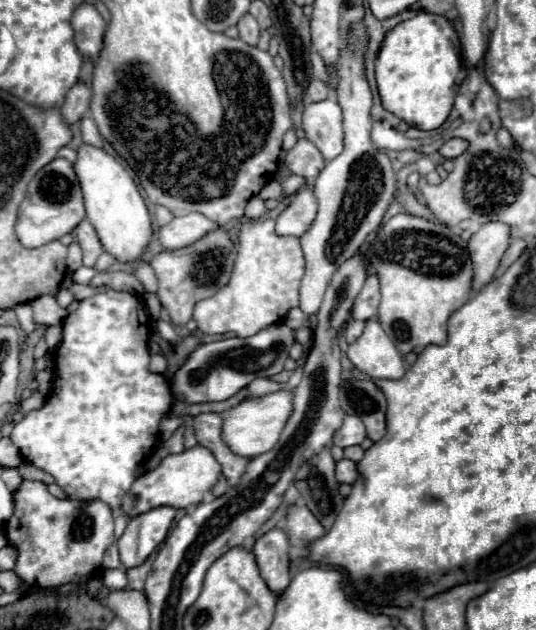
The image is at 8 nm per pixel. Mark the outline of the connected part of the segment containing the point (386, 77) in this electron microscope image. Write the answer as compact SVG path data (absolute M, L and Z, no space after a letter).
M425 11L401 21L385 35L375 61L375 77L387 111L417 129L431 131L441 127L447 121L453 99L465 79L461 43L451 21Z

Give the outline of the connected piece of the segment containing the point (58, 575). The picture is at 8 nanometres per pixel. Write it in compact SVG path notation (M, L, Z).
M23 481L13 493L15 513L5 525L9 543L17 547L19 557L15 573L29 585L59 587L79 577L91 577L103 561L103 553L115 543L113 513L105 501L57 499L43 481Z

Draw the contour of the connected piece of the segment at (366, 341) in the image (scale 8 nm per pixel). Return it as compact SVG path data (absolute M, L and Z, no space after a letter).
M369 319L363 335L349 345L349 361L373 381L377 379L401 379L405 375L405 363L393 341L381 329L377 319Z

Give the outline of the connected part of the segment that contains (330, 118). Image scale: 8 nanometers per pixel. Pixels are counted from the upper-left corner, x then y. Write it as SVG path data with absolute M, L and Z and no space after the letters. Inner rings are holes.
M335 99L309 103L303 111L303 129L325 161L335 159L343 151L343 115Z

